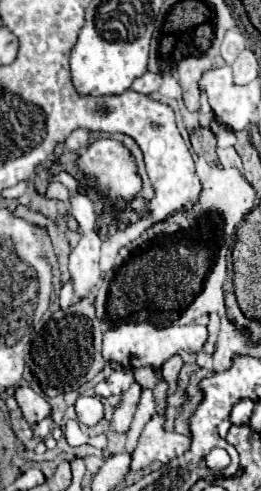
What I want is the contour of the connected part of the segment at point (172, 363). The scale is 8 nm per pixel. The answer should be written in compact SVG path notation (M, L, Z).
M174 355L172 359L168 359L168 361L162 365L162 377L168 381L172 393L174 393L176 387L178 387L178 373L180 373L182 365L184 365L184 361L180 359L180 355Z

